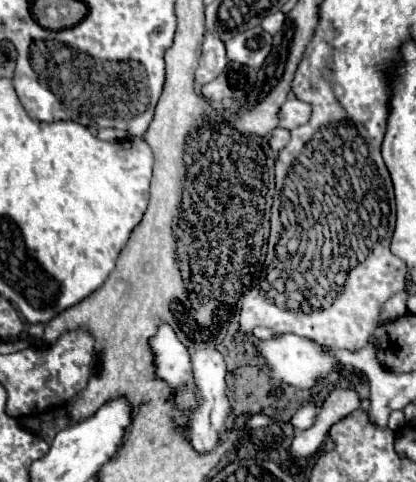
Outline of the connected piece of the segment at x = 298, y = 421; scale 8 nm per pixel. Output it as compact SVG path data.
M311 396L311 400L295 412L295 416L291 418L291 424L293 424L297 430L309 428L309 426L315 422L315 416L317 416L317 410L315 410L315 408L317 408L317 406L315 406L315 396Z

